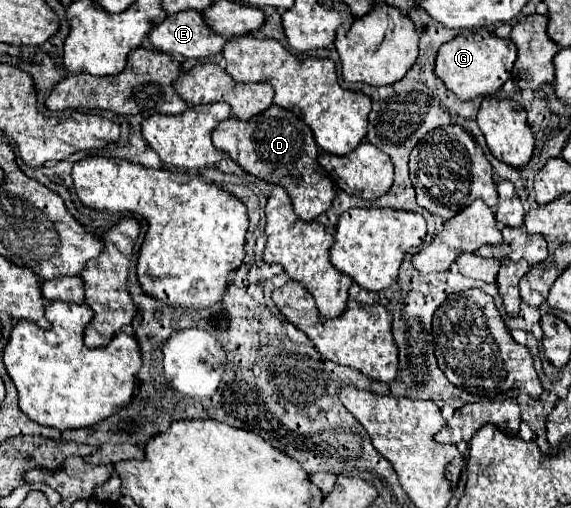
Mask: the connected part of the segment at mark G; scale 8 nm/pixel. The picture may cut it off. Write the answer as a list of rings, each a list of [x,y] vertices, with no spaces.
[[[483,29],[483,35],[479,31],[475,33],[459,33],[457,37],[453,37],[451,41],[443,43],[439,53],[437,53],[437,63],[435,63],[435,73],[439,79],[443,79],[443,83],[455,93],[459,95],[459,99],[473,99],[479,95],[493,95],[499,87],[503,87],[503,83],[509,79],[513,63],[517,59],[517,47],[511,39],[501,39],[495,33]]]

